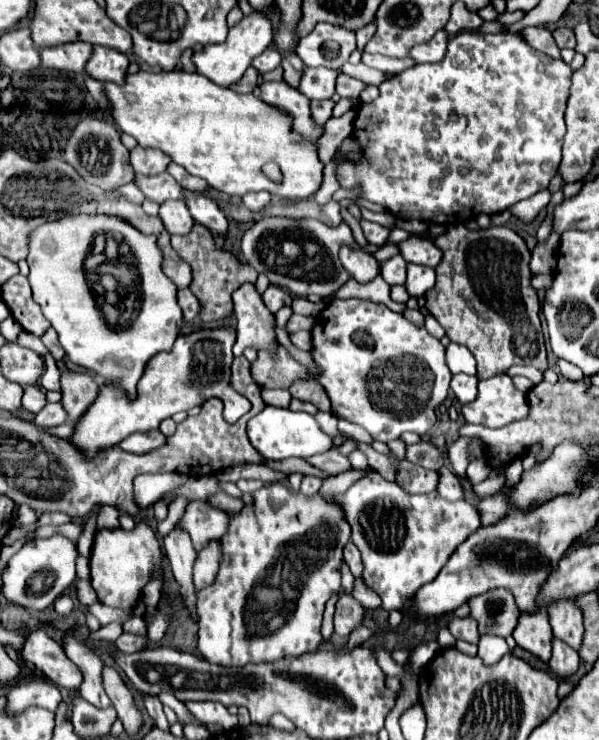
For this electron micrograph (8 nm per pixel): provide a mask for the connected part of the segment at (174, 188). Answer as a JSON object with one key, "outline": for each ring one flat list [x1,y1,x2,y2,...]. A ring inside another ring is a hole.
{"outline":[[159,173,153,177,135,175,135,185,143,191,147,199,155,203,163,203,167,199,183,199,181,185,169,173]]}

